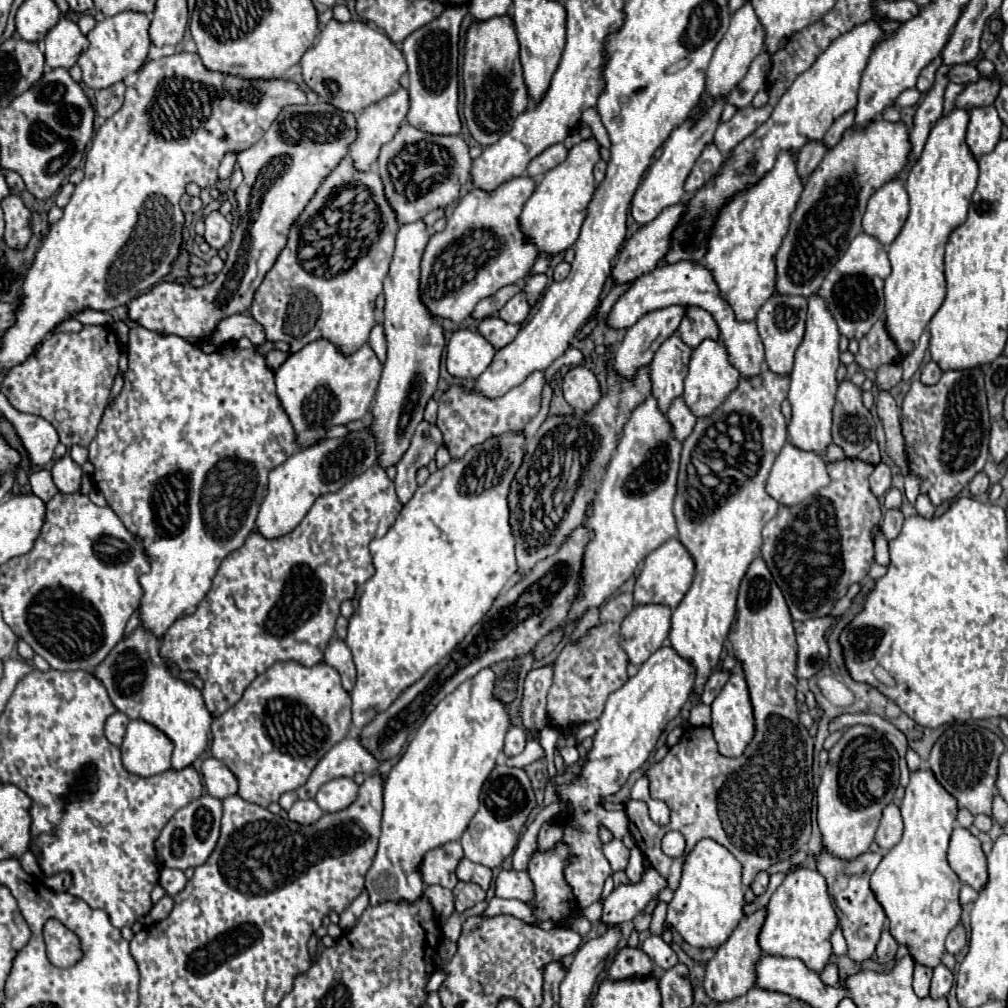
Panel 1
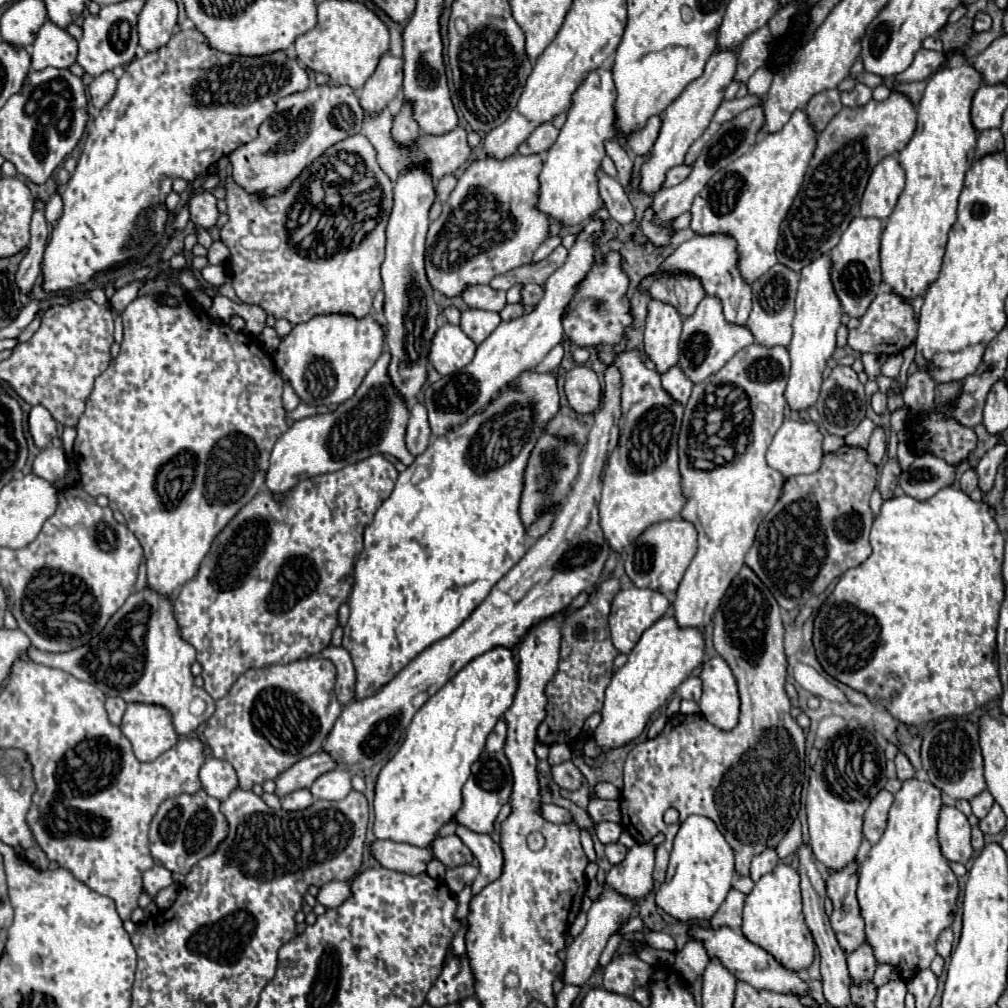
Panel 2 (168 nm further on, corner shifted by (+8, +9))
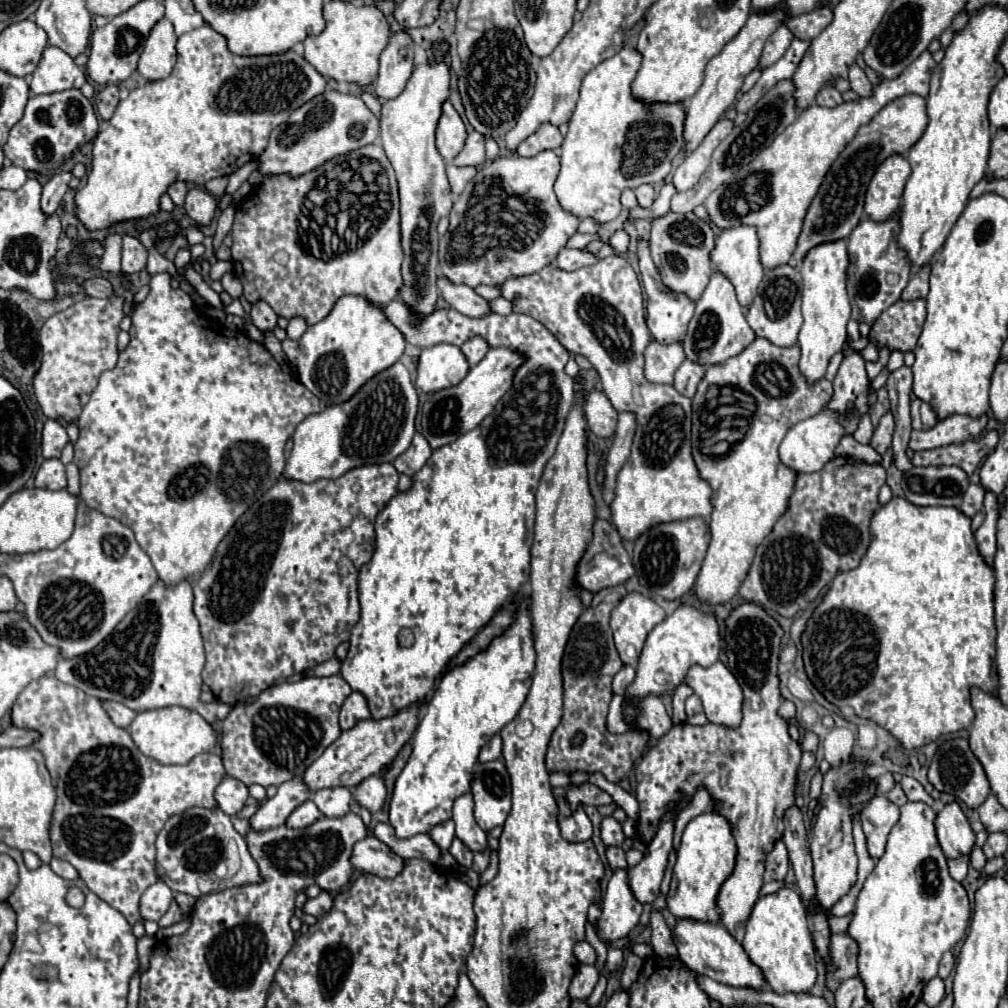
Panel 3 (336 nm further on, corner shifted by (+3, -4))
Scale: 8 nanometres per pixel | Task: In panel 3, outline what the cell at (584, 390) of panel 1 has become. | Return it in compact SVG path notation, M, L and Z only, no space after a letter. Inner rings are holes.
M591 390L583 404L587 426L599 438L609 438L617 426L617 412L613 410L609 398L601 390Z

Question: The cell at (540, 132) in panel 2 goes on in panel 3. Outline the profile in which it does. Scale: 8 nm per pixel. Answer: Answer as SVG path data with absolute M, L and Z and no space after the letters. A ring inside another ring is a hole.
M541 124L539 130L529 136L519 148L517 148L517 154L523 156L523 158L531 158L531 156L537 156L539 152L543 150L557 150L563 142L563 136L559 134L557 126L553 124Z

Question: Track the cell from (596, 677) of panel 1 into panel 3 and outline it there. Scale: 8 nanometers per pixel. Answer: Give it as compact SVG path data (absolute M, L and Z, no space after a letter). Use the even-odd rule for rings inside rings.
M623 584L605 588L593 596L593 602L579 616L577 624L571 630L565 656L563 656L563 718L553 732L553 738L547 748L547 770L557 772L563 770L567 774L575 770L583 770L587 774L601 772L607 780L619 782L635 764L635 760L643 754L643 748L649 740L645 730L641 732L625 732L611 734L605 728L605 718L611 702L611 680L621 670L623 662L615 650L613 634L609 628L611 610L627 596ZM583 734L581 744L573 744L571 740Z

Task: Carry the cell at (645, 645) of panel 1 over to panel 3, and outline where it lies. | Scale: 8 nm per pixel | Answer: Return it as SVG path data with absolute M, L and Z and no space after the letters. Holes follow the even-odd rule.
M639 592L627 594L611 612L611 630L621 660L637 666L647 634L665 620L665 610Z

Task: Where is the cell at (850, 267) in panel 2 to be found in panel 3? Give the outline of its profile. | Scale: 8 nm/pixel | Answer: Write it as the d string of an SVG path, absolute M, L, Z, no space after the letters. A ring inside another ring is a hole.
M863 218L847 242L847 254L849 254L849 268L847 268L847 292L851 300L851 318L855 322L867 322L873 324L879 314L889 308L893 302L899 300L901 292L905 290L911 266L905 260L905 254L897 248L897 220L887 220L883 224L877 224L869 218Z

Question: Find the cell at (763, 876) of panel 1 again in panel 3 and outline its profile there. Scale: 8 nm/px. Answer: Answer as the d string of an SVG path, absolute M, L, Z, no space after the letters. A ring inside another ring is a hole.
M779 840L775 844L775 848L767 854L765 858L765 874L763 874L763 880L765 882L773 882L773 880L779 880L783 882L785 876L787 876L787 868L789 868L789 856L787 856L787 848L785 844Z

